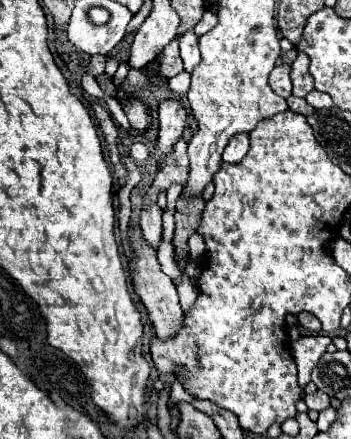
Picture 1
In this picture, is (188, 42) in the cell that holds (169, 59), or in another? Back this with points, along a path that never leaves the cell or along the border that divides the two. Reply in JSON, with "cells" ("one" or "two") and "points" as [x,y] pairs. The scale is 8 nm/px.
{"cells":"two","points":[[178,37],[180,40],[179,52],[183,61],[184,70]]}

